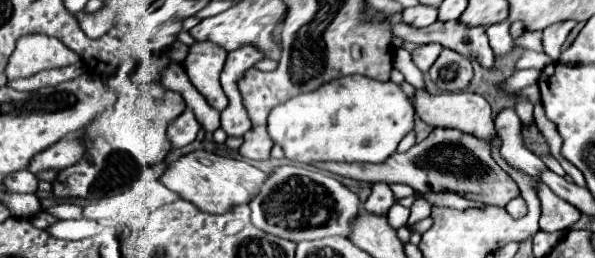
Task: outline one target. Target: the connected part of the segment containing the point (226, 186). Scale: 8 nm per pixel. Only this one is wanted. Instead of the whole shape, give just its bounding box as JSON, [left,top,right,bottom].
[160,150,268,215]

